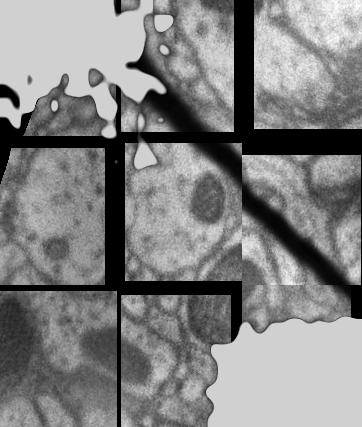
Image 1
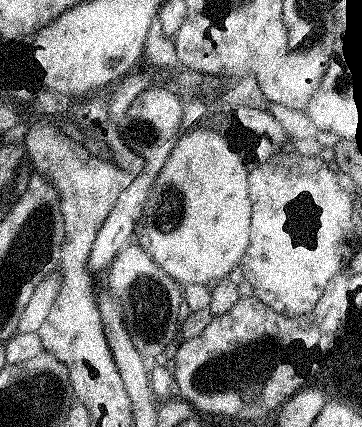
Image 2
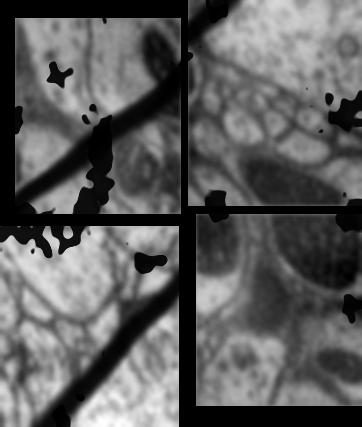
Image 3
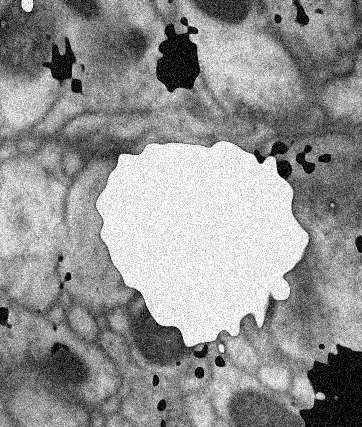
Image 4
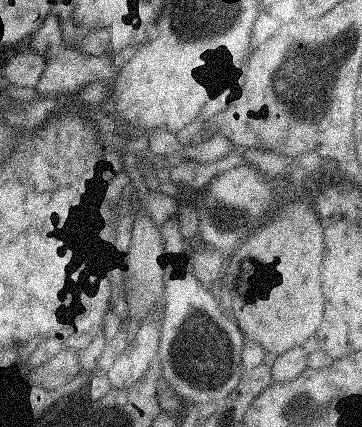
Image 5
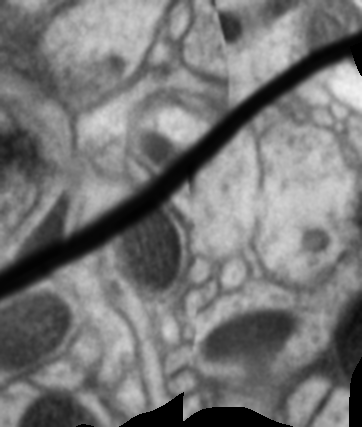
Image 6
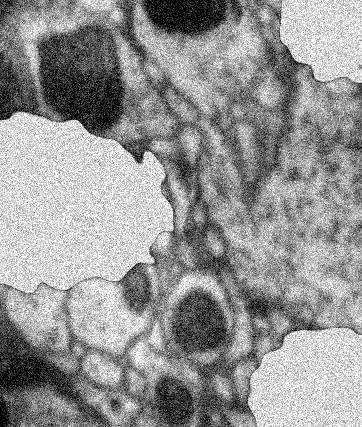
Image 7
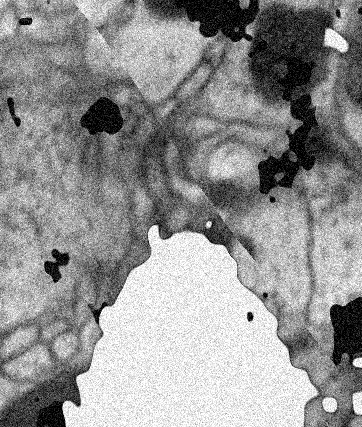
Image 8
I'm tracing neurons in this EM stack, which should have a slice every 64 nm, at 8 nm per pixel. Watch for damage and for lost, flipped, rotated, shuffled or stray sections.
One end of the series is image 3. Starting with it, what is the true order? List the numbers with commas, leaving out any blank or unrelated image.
3, 7, 8, 5, 4, 1, 6, 2

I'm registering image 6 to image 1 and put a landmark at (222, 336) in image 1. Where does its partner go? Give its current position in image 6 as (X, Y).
(147, 284)

